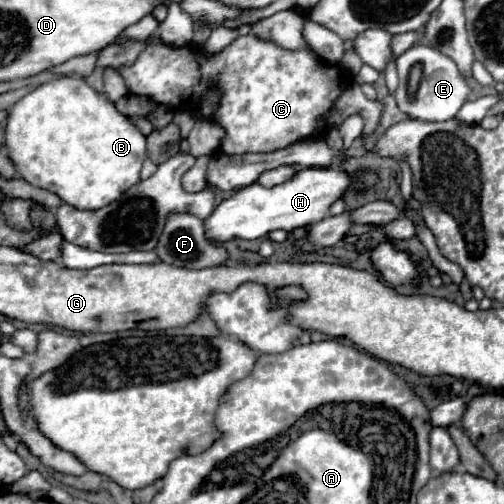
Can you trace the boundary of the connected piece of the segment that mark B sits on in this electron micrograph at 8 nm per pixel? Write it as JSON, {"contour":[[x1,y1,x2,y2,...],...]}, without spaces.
{"contour":[[68,75,38,85,10,109,6,149,16,171,30,185,56,193,64,203,78,209,100,209,140,181,140,167,146,159,146,137,128,117,118,113,106,95,94,91,82,77]]}

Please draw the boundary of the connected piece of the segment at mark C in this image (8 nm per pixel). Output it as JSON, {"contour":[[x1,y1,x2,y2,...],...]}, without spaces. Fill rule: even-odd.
{"contour":[[250,35,238,37,216,55,204,55,190,47,170,47,160,39,148,39,146,49,140,53,138,61,130,69,120,69,120,75,124,77,130,93,146,95,156,103,174,107,174,111,180,107,190,113,196,113,200,97,206,93,208,85,218,81,222,87,222,101,214,121,226,129,226,141,220,149,224,153,262,153,262,149,282,149,282,145,290,145,314,135,318,131,318,117,332,107,332,103,348,85,346,71,340,65,324,63,310,51,286,51,270,41,258,41]]}

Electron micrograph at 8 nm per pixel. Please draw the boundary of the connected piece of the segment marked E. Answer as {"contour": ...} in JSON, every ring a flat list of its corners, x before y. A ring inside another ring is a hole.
{"contour":[[414,45,410,47,406,53,402,53,396,59,396,67,398,67,398,89,394,91,398,109,402,113,406,113,410,119,420,119,420,121,446,121,456,117,456,113,460,111,460,107,466,103,466,97,470,93,468,81,458,73,454,61,450,61,450,57,446,57,444,53,438,53,438,49,430,47,430,45],[418,65,422,71,422,79,418,83,418,91,414,97,408,95,408,75,410,69]]}

